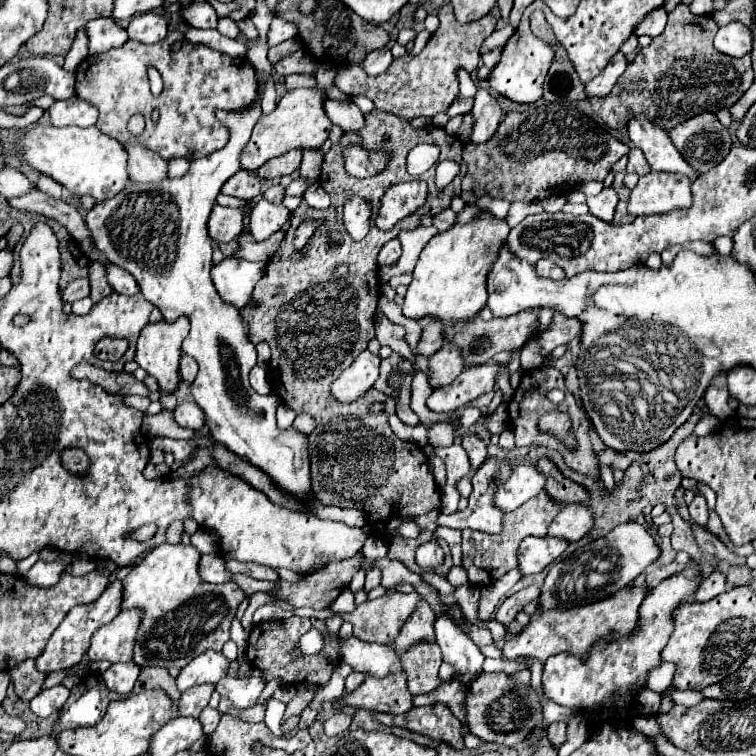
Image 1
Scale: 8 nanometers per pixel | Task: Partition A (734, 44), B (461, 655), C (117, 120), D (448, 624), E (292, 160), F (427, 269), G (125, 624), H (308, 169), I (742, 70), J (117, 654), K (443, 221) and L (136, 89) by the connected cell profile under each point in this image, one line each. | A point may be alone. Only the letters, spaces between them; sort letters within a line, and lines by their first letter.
A
B D
C L
E
F
G J
H
I
K

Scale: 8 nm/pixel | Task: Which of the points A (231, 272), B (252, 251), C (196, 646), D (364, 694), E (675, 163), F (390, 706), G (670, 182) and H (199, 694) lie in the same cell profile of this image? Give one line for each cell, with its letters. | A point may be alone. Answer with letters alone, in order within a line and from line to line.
A
B
C
D F
E
G
H

